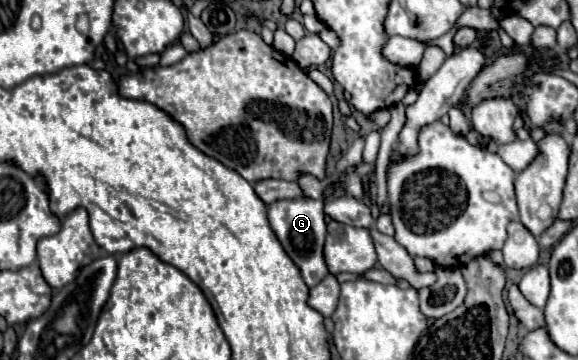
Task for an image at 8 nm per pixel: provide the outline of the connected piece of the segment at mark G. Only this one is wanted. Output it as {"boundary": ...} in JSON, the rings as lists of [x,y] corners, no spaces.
{"boundary":[[[276,200],[268,206],[268,220],[278,236],[282,248],[292,258],[292,262],[300,268],[304,282],[312,288],[318,284],[326,274],[328,266],[324,262],[324,242],[326,242],[326,220],[322,212],[324,200],[302,202],[302,200]]]}

